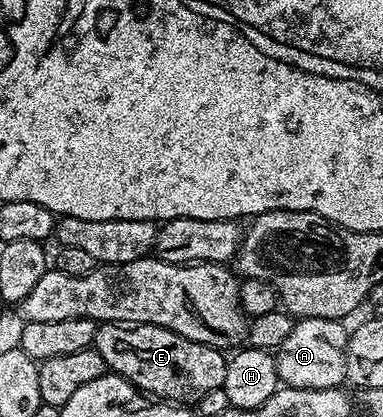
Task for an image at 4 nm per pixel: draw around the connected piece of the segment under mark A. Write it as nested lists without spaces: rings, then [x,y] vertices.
[[[304,318],[295,323],[292,334],[274,352],[278,379],[288,388],[328,390],[342,388],[346,379],[346,347],[350,341],[342,320]]]

